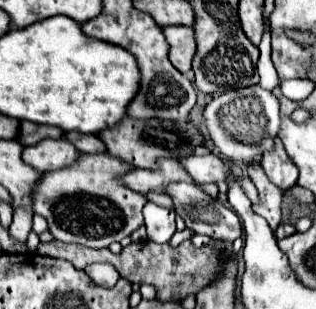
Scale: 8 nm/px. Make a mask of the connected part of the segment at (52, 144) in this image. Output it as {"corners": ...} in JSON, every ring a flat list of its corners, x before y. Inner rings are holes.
{"corners":[[42,139,22,151,22,159,34,167,38,173,62,169,74,163,80,153,66,139]]}

